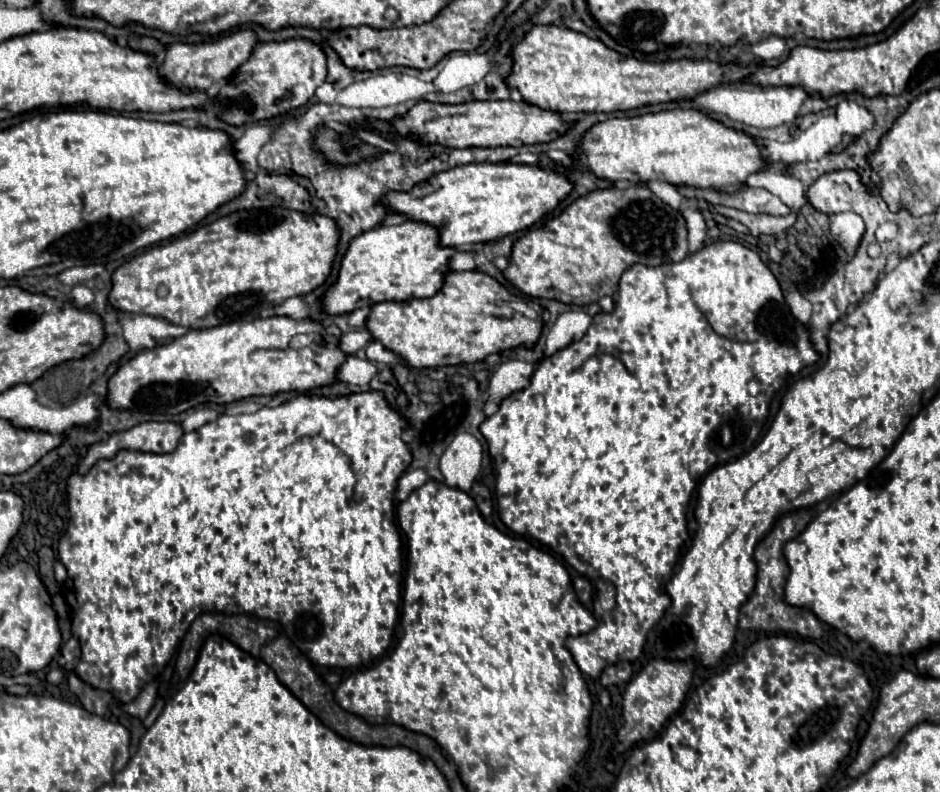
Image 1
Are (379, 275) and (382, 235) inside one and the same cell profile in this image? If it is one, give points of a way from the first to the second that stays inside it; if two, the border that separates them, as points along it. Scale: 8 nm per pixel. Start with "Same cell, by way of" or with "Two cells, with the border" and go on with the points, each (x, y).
Same cell, by way of (385, 269)

